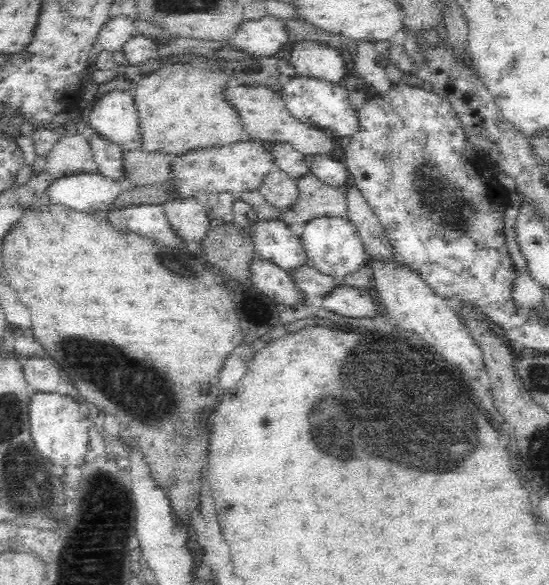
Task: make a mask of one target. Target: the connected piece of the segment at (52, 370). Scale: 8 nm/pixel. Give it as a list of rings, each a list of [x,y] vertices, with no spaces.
[[[32,357],[23,367],[24,376],[28,381],[30,391],[33,393],[54,393],[60,386],[60,368],[48,359]]]

